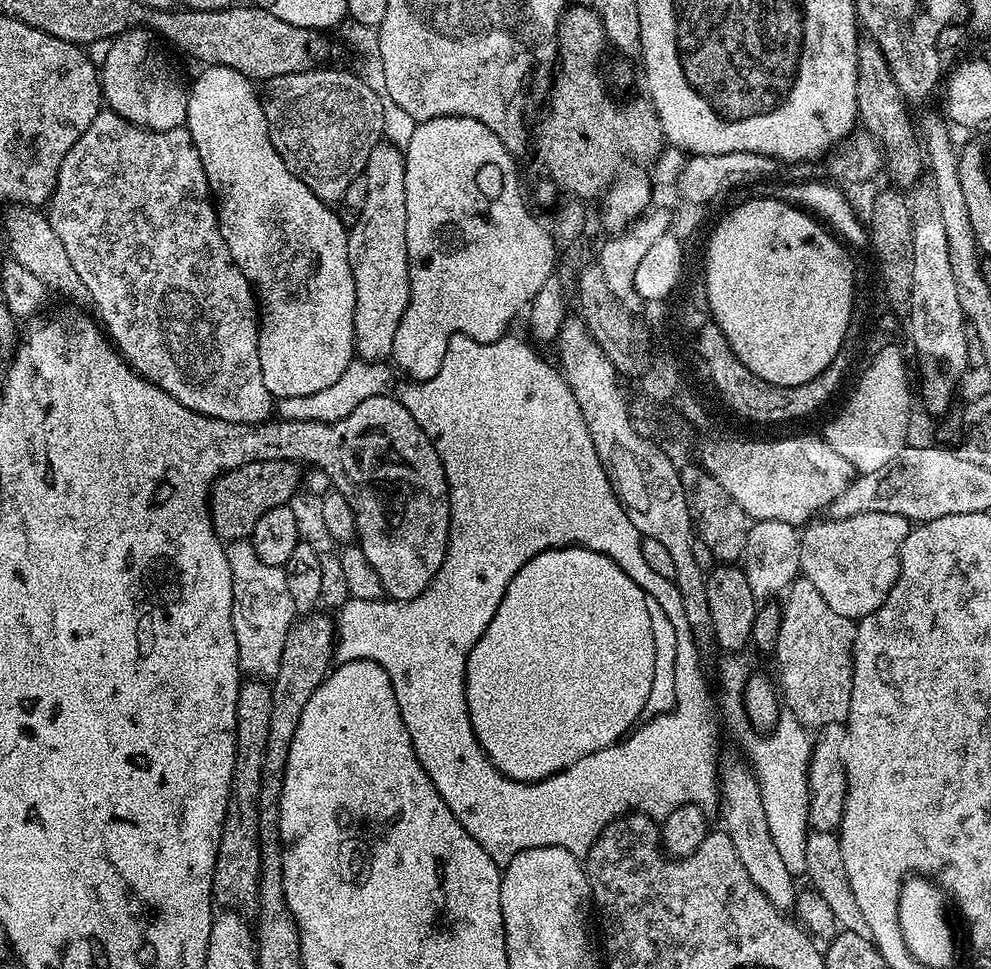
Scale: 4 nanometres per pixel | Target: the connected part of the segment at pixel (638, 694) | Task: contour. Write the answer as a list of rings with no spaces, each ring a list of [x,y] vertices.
[[[567,545],[562,548],[548,548],[545,552],[540,552],[534,558],[530,558],[530,562],[526,562],[522,566],[522,570],[518,570],[518,574],[514,574],[510,586],[506,586],[506,594],[502,598],[502,602],[498,604],[498,610],[494,612],[494,618],[490,618],[490,626],[486,626],[482,638],[478,638],[478,642],[472,647],[470,654],[468,655],[468,661],[466,662],[466,678],[464,679],[464,693],[466,694],[466,702],[468,703],[470,722],[474,726],[474,734],[478,738],[480,745],[484,747],[485,754],[492,760],[492,765],[495,766],[505,778],[521,782],[545,780],[547,776],[555,776],[558,772],[565,772],[570,766],[574,766],[574,762],[586,758],[586,754],[594,754],[598,751],[598,746],[614,744],[616,741],[624,739],[629,732],[633,731],[634,725],[644,715],[643,707],[646,706],[646,700],[650,695],[650,686],[653,685],[654,666],[654,637],[653,631],[650,628],[649,611],[646,610],[646,593],[644,589],[639,588],[634,582],[634,578],[627,576],[626,573],[613,562],[611,555],[603,552],[595,552],[589,548],[581,548],[579,545]]]

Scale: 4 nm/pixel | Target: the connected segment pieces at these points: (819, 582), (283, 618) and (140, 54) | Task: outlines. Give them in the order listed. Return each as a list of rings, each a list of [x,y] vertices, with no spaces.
[[[867,511],[866,514],[852,515],[850,518],[834,520],[831,518],[824,518],[824,521],[819,520],[809,523],[800,535],[799,554],[800,554],[800,570],[802,576],[814,584],[822,598],[826,600],[826,604],[830,606],[835,613],[842,615],[844,618],[859,622],[864,616],[874,614],[874,610],[878,610],[878,606],[882,606],[882,602],[886,602],[886,598],[890,594],[890,590],[895,586],[896,579],[900,573],[900,552],[902,542],[909,536],[912,529],[912,522],[905,516],[898,514],[885,514],[878,511]]]
[[[243,539],[229,541],[225,548],[231,568],[231,620],[241,671],[256,678],[273,678],[279,670],[287,636],[298,614],[286,584],[287,571],[266,565]]]
[[[145,27],[129,28],[112,40],[110,54],[104,64],[99,65],[100,84],[103,88],[103,103],[111,111],[116,112],[123,120],[136,124],[140,128],[148,128],[152,132],[165,132],[181,127],[188,118],[188,88],[180,85],[172,77],[166,61],[160,57],[156,49],[157,41],[153,33]]]

